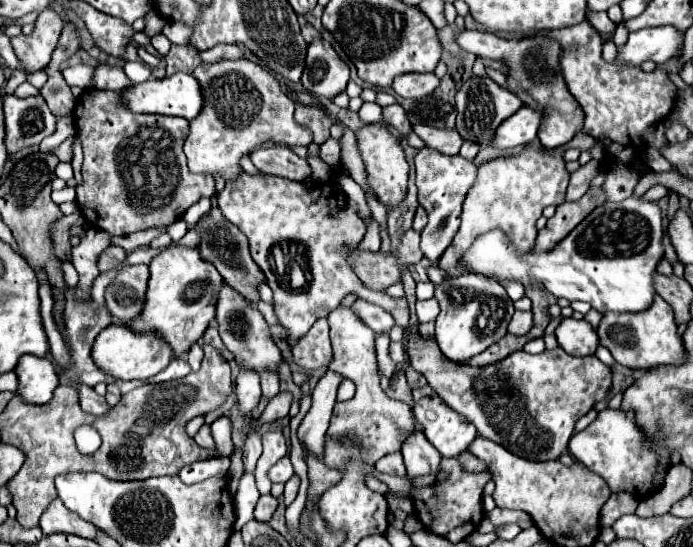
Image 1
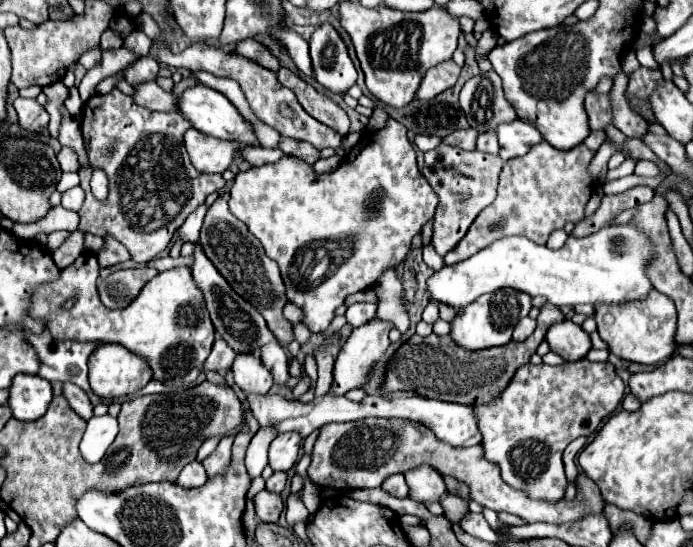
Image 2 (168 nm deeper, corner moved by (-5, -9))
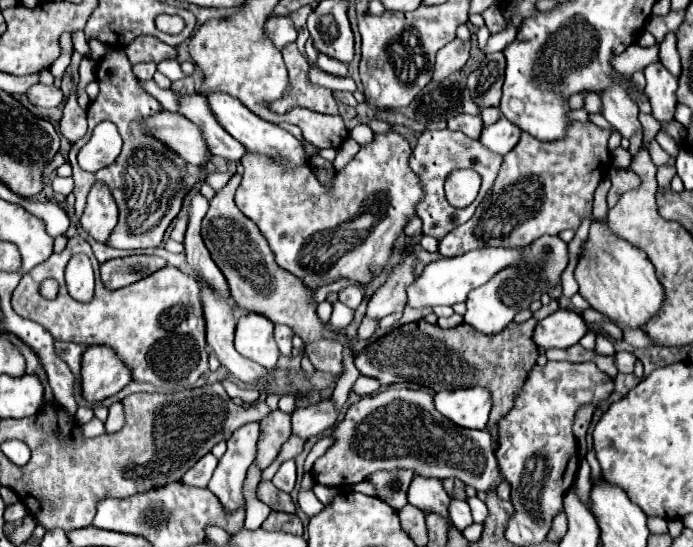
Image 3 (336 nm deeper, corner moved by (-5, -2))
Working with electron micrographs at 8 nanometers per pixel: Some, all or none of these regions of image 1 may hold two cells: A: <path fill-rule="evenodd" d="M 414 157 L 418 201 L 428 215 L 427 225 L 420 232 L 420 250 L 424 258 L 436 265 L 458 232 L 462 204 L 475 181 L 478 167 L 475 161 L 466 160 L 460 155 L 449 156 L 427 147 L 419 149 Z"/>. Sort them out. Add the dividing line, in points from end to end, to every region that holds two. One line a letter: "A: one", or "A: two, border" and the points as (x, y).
A: one

